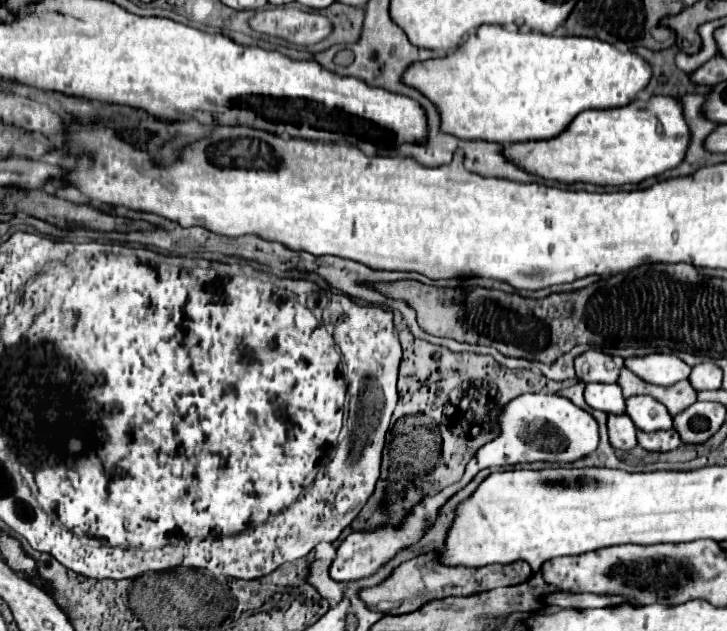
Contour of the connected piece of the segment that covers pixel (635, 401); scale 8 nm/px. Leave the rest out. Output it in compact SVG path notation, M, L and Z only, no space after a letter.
M650 396L628 398L626 400L626 414L632 418L632 422L638 426L638 430L644 430L644 432L672 428L672 416L668 414L666 406L652 400Z

